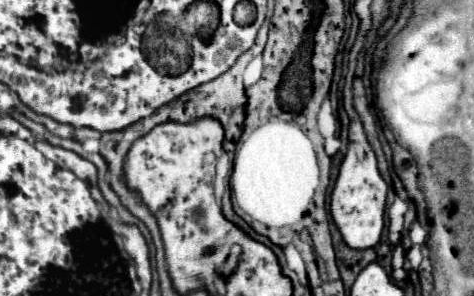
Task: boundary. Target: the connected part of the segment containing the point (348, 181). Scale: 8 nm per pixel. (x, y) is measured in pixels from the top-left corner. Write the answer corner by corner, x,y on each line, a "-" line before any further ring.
348,94
344,96
344,108
350,116
350,142
348,142
348,152
346,152
342,166
340,166
336,186
332,190
330,214
342,234
342,240
350,248
364,250
364,248
374,248
380,244
380,236
382,236
382,230
385,227
384,219
389,186
380,176
376,154
366,140
366,134
362,130
362,122
352,106
352,96
348,96

